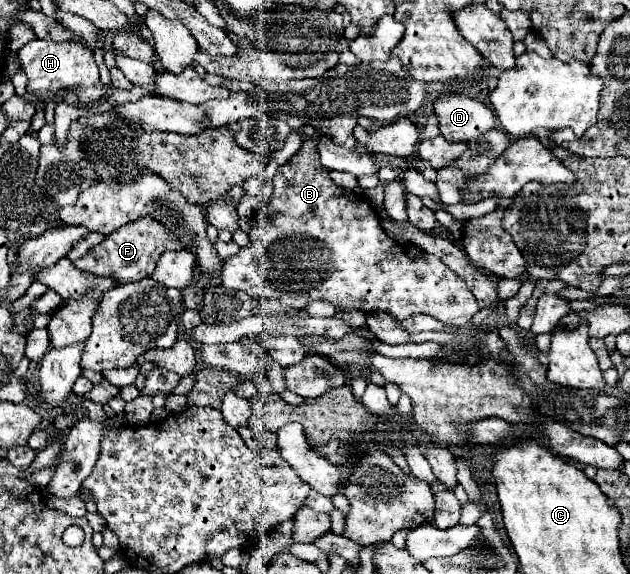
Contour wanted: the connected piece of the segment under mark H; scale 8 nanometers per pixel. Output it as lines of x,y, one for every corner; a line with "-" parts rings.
33,39
27,45
23,45
17,51
17,57
21,61
21,69
27,73
27,91
29,93
37,93
37,95
49,95
49,93
57,93
59,89
65,87
79,87
79,95
77,99
69,99
69,101
93,101
101,97
101,79
99,79
99,67
95,63
93,51
87,49
81,43
75,41
51,41
51,39

